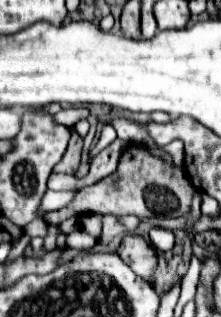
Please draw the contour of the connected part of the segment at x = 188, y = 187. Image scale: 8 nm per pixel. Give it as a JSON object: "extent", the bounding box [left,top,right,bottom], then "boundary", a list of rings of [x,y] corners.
{"extent":[46,148,196,224],"boundary":[[[126,148],[118,170],[102,178],[100,182],[80,190],[74,200],[56,212],[46,214],[48,224],[60,224],[72,216],[78,214],[112,214],[112,216],[138,216],[138,218],[180,218],[190,212],[192,194],[196,190],[192,184],[188,184],[188,178],[184,176],[182,168],[166,166],[160,158],[152,156],[146,148]]]}

